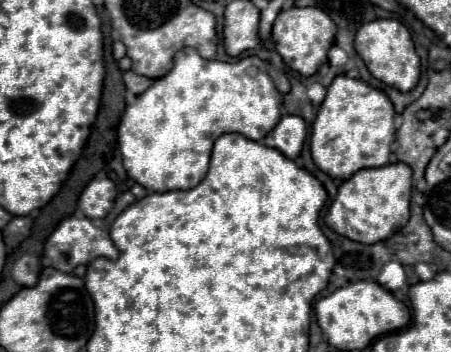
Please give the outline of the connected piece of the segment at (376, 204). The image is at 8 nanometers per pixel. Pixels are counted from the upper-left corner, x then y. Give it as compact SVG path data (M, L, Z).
M391 163L391 165L377 167L377 169L363 169L363 171L357 171L351 179L341 183L339 193L337 193L333 205L329 207L329 213L325 215L325 225L351 241L373 245L373 243L379 243L379 241L387 239L389 235L393 235L409 221L409 201L411 201L411 169L409 169L409 165Z

